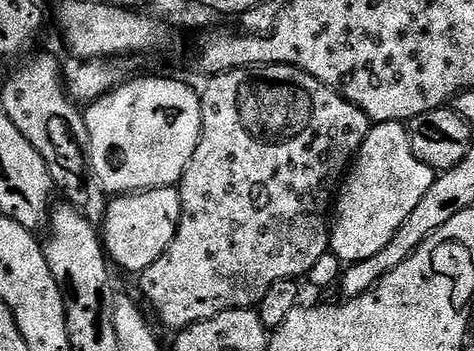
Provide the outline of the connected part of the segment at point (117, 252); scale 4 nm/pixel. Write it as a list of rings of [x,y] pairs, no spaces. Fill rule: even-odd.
[[[164,186],[158,190],[138,190],[136,194],[118,194],[108,203],[103,223],[103,245],[108,261],[121,270],[130,270],[133,276],[140,275],[142,270],[151,268],[163,252],[175,240],[181,215],[181,191],[177,186]]]

